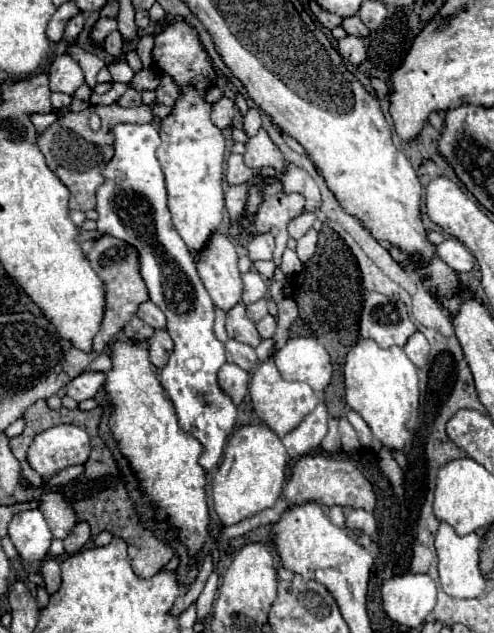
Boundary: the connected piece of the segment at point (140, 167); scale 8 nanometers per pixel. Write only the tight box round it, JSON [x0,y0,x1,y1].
[95,124,237,470]

